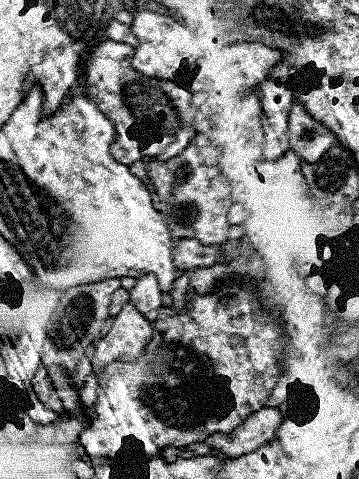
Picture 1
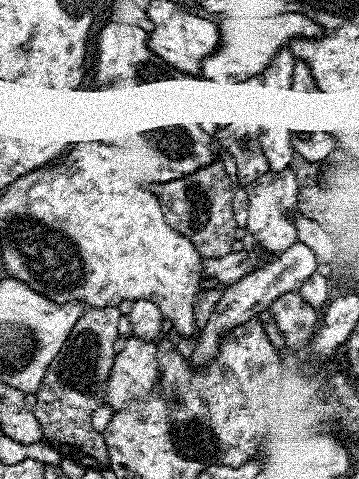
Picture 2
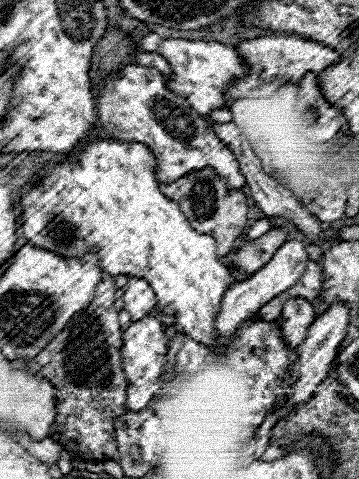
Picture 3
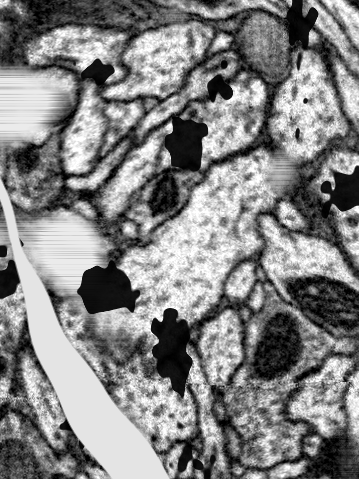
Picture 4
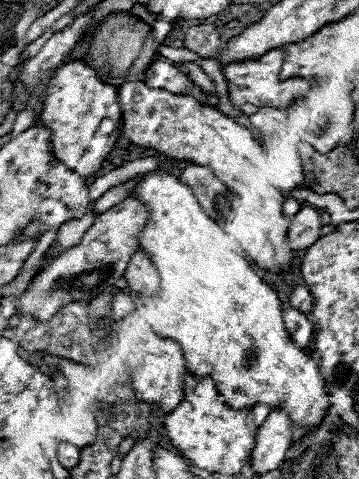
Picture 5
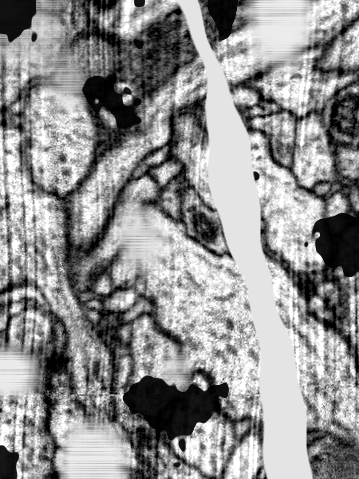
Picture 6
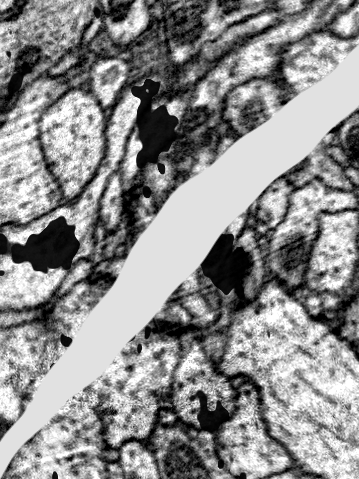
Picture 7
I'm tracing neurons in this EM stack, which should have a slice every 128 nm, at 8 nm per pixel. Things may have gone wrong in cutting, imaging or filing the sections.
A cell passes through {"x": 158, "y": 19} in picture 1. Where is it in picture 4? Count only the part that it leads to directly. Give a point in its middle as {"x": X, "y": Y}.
{"x": 159, "y": 62}

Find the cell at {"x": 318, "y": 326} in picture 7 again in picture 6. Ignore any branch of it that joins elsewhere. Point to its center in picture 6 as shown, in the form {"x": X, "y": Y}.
{"x": 230, "y": 322}

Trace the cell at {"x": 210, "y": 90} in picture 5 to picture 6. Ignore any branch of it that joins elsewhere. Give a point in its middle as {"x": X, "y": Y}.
{"x": 246, "y": 97}

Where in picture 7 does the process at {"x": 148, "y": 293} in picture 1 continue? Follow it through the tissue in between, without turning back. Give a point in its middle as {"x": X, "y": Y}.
{"x": 111, "y": 207}

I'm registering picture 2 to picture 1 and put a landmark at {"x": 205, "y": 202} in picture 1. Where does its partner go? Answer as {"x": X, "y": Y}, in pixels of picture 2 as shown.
{"x": 207, "y": 218}

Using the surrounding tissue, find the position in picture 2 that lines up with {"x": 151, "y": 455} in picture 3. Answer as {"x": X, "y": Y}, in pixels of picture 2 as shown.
{"x": 150, "y": 478}

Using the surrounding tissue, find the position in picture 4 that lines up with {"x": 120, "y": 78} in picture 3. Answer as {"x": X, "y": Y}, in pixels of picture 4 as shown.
{"x": 259, "y": 68}

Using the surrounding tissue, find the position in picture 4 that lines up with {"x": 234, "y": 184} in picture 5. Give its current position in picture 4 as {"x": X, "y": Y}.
{"x": 147, "y": 183}

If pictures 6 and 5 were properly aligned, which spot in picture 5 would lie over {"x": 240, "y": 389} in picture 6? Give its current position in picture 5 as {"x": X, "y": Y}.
{"x": 253, "y": 391}

